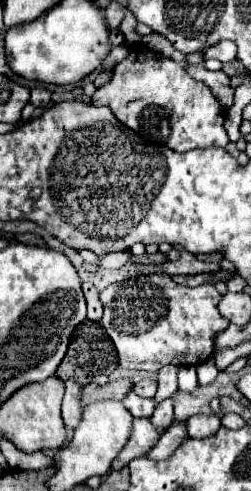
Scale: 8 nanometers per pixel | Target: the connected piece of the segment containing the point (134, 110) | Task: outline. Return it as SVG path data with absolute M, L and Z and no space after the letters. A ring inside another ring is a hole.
M145 47L131 49L131 53L113 69L111 81L93 93L91 103L95 107L109 107L123 125L147 141L173 151L191 151L211 145L225 147L229 143L223 127L225 109L213 97L211 89L189 77L183 63L175 63Z

